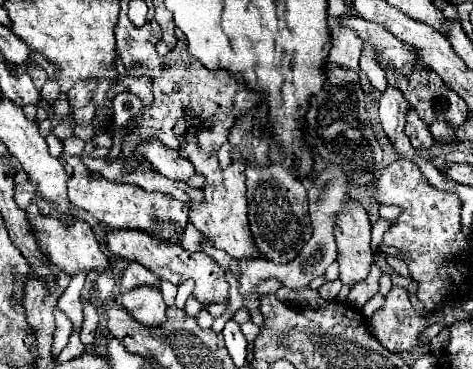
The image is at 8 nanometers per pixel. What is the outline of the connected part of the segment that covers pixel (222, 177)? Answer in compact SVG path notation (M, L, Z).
M188 126L186 134L182 136L182 144L180 144L180 156L190 160L196 168L198 174L202 174L206 178L206 186L204 190L204 202L202 204L190 204L190 222L212 242L214 248L224 250L226 254L234 256L234 258L262 258L262 254L258 254L258 248L254 246L254 238L250 234L250 226L248 226L248 204L246 204L246 162L239 160L233 162L222 170L218 166L218 160L208 156L206 152L200 150L196 134L194 134L194 126Z

